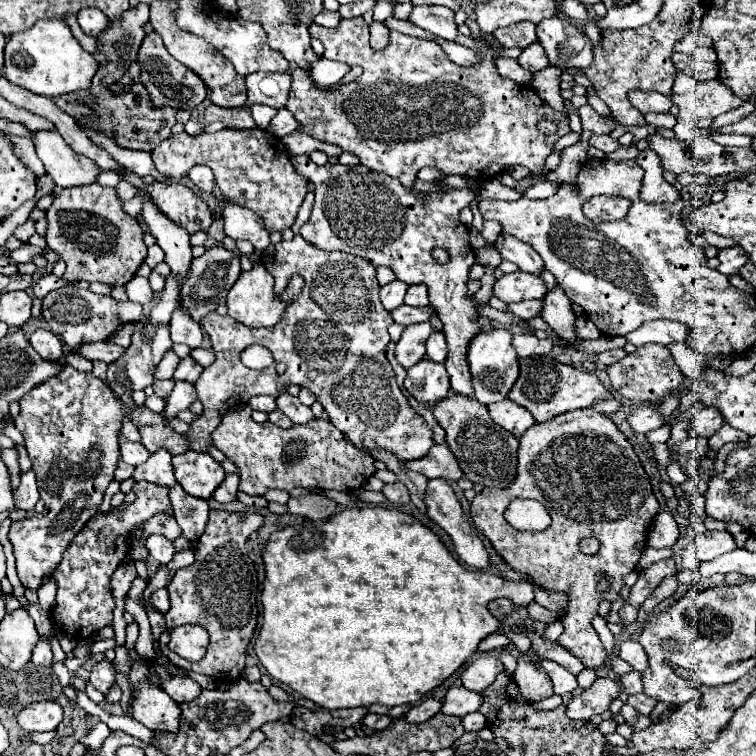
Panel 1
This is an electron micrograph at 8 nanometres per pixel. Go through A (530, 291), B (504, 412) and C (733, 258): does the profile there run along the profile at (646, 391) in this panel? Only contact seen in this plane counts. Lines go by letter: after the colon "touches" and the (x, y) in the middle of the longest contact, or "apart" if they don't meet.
A: apart
B: apart
C: apart

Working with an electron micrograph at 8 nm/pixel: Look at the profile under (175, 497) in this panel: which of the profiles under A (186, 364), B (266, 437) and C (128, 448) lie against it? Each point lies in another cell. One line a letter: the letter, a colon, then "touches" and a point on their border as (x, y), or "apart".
A: apart
B: apart
C: apart

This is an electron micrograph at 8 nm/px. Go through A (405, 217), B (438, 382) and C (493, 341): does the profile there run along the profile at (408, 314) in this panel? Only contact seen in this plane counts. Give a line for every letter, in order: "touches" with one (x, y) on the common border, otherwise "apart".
A: touches (432, 308)
B: apart
C: apart

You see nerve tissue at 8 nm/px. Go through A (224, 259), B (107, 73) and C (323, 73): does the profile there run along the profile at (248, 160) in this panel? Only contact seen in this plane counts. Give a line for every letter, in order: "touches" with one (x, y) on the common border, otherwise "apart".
A: apart
B: touches (160, 143)
C: apart

